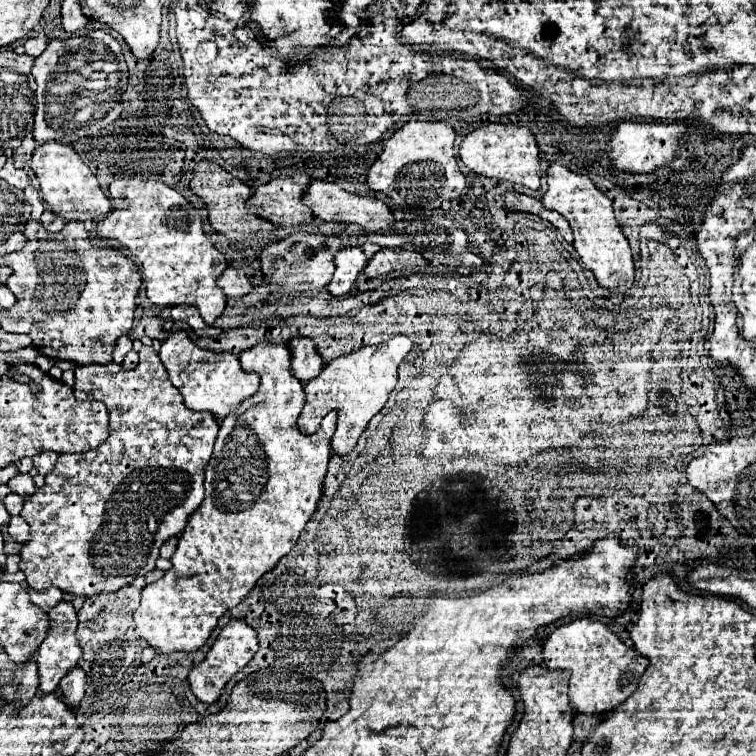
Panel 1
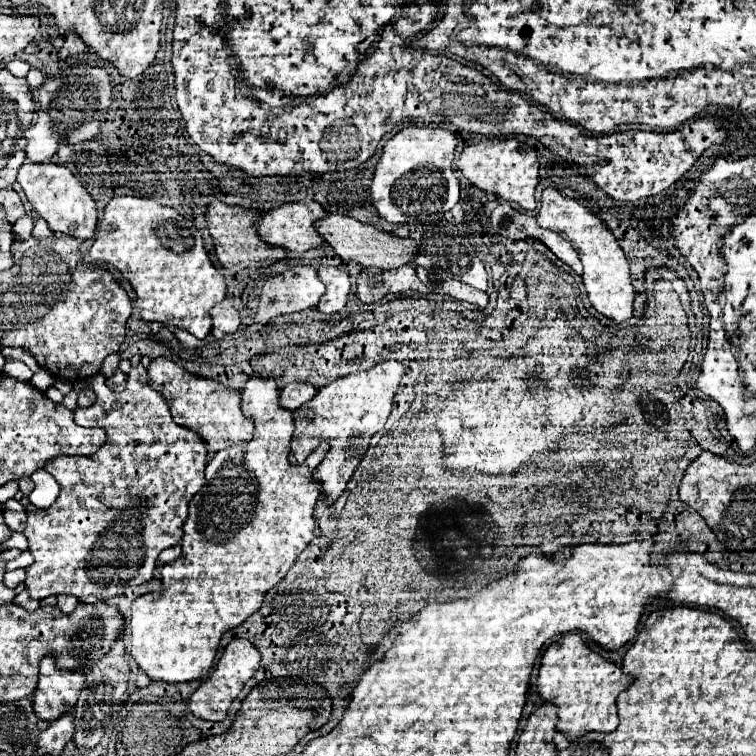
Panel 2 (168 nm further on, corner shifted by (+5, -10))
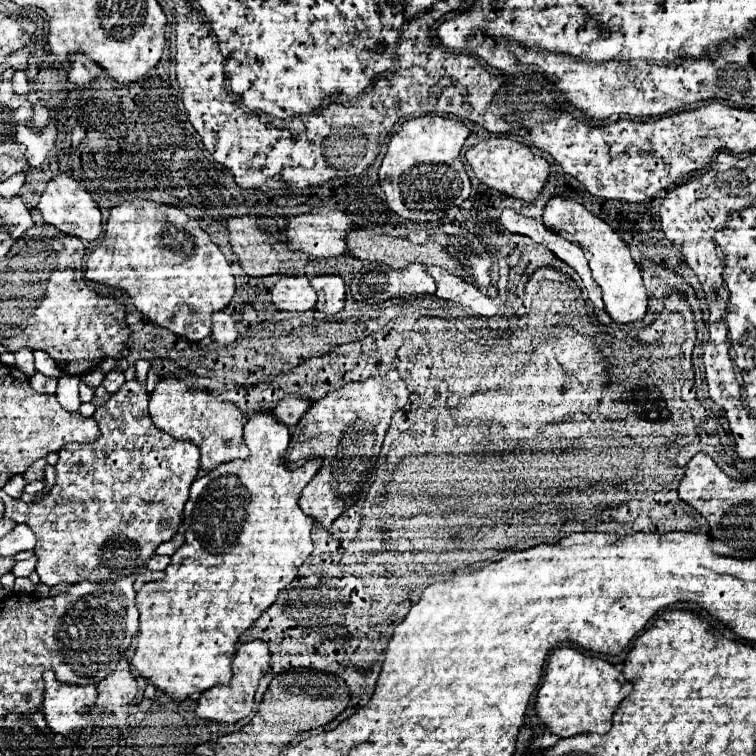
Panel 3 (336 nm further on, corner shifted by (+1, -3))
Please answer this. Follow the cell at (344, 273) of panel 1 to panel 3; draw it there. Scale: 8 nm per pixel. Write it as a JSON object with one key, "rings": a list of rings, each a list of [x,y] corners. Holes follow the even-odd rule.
{"rings":[[[314,276],[310,278],[310,286],[316,290],[316,310],[334,316],[344,308],[346,302],[346,286],[342,276]]]}

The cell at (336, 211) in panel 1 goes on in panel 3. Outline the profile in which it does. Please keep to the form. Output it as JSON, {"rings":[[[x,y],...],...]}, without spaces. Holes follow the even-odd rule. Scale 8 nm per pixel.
{"rings":[[[350,230],[348,232],[348,252],[354,256],[354,258],[360,258],[360,260],[370,260],[370,262],[384,262],[388,264],[390,268],[394,270],[402,270],[410,264],[424,264],[424,266],[440,266],[440,268],[446,268],[450,270],[454,276],[462,278],[464,282],[472,282],[472,274],[468,272],[468,268],[452,258],[448,254],[448,250],[440,244],[412,244],[410,240],[406,238],[392,238],[392,236],[380,236],[376,234],[374,230]]]}

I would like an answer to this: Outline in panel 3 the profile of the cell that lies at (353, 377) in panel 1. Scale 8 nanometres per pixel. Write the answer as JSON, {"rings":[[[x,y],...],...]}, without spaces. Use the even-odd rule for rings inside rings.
{"rings":[[[388,372],[386,376],[350,382],[310,406],[310,410],[298,422],[298,428],[294,428],[294,452],[288,452],[286,456],[286,462],[294,466],[302,466],[312,458],[328,460],[322,464],[298,500],[298,506],[306,516],[314,518],[318,524],[322,524],[322,528],[330,528],[330,524],[342,516],[348,506],[356,504],[362,494],[362,468],[375,464],[392,416],[404,408],[406,402],[408,390],[404,380],[398,376],[398,372]]]}

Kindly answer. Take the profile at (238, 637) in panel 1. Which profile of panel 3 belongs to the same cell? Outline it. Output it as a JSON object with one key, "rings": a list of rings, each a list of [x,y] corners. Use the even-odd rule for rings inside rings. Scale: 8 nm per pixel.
{"rings":[[[252,640],[246,644],[240,644],[232,662],[232,684],[230,686],[214,686],[210,690],[206,690],[196,706],[196,714],[198,718],[206,720],[206,722],[222,722],[222,724],[236,724],[238,720],[250,716],[250,712],[254,710],[254,694],[258,688],[260,678],[268,672],[270,666],[270,652],[268,652],[268,644],[262,640]]]}

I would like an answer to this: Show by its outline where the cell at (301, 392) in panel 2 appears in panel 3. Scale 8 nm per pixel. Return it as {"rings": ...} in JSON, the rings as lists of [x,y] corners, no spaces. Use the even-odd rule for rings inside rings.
{"rings":[[[290,398],[290,400],[282,400],[282,404],[278,404],[278,408],[274,408],[274,418],[282,424],[286,424],[288,428],[294,428],[300,418],[306,414],[306,410],[310,408],[308,400],[298,400],[298,398]]]}

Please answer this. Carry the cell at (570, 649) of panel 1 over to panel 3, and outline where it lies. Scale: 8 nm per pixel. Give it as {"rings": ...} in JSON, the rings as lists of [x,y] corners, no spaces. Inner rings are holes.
{"rings":[[[556,648],[548,660],[544,684],[536,696],[536,714],[540,724],[560,738],[596,732],[606,734],[612,728],[612,716],[620,702],[630,696],[632,684],[612,664],[588,658],[574,648]]]}

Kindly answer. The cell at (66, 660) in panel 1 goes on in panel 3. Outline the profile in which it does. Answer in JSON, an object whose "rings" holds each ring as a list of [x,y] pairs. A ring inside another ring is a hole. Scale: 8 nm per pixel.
{"rings":[[[46,672],[44,682],[46,690],[42,712],[48,722],[48,728],[54,734],[72,738],[72,734],[80,732],[80,728],[86,726],[86,714],[94,706],[82,704],[96,704],[96,686],[78,688],[76,684],[58,684],[58,680],[54,680],[54,672]]]}

